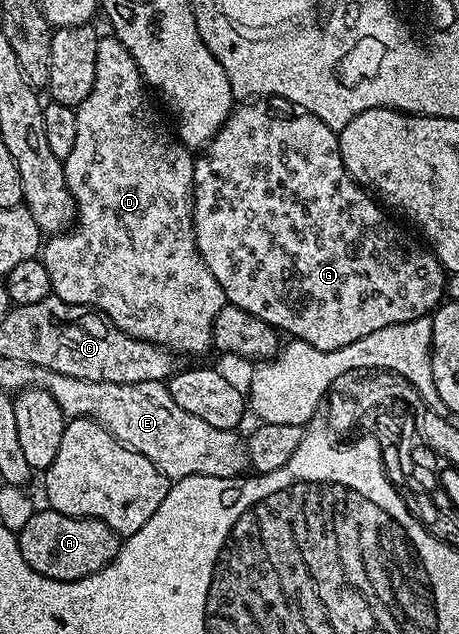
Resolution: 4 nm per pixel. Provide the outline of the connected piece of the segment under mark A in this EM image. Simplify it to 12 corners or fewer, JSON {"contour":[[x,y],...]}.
{"contour":[[36,510],[17,533],[37,574],[80,580],[119,553],[105,522]]}

